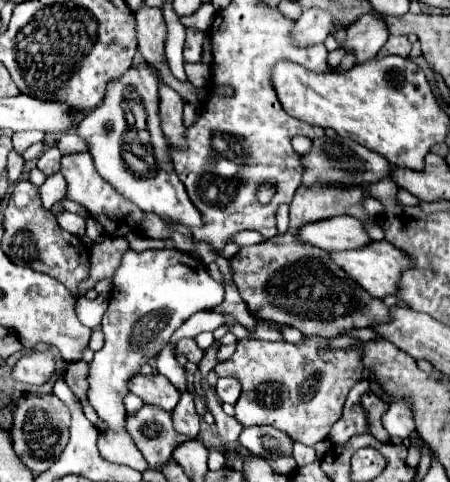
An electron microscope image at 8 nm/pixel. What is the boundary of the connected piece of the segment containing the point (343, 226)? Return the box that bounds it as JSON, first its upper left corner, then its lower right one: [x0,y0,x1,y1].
[300,218,372,252]

